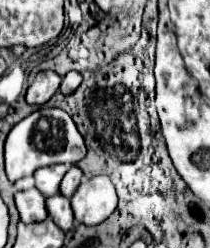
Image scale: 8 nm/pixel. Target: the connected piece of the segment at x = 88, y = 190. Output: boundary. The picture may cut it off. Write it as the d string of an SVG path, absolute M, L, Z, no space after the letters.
M99 175L89 181L83 181L75 195L71 197L71 209L77 223L99 225L103 223L117 207L117 193L109 177Z

